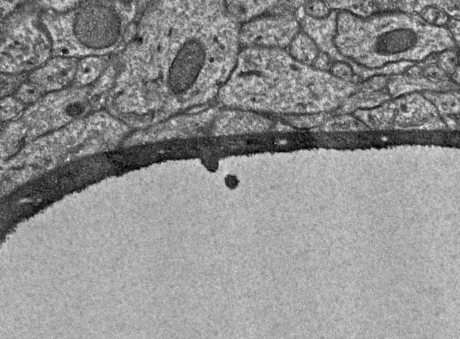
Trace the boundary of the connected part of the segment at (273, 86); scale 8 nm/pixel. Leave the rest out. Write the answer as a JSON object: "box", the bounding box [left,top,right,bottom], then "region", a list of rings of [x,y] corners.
{"box":[215,46,358,115],"region":[[[251,46],[239,51],[236,66],[219,88],[215,103],[264,115],[314,114],[337,109],[358,85],[358,79],[344,80],[296,60],[286,48]]]}

